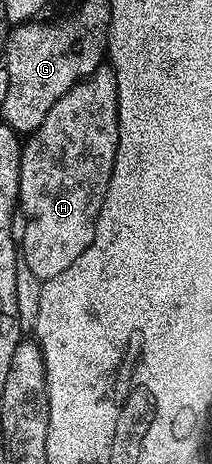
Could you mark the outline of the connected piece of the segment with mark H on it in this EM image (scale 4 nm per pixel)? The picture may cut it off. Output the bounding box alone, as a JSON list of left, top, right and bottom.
[19,67,117,283]

